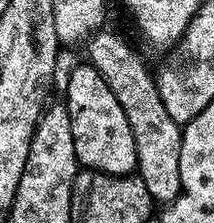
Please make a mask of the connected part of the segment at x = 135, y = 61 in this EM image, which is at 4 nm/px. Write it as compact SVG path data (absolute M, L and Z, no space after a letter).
M109 28L102 29L93 35L87 43L89 49L88 65L95 67L99 76L115 92L115 100L119 100L119 108L123 108L123 116L127 116L127 124L131 124L131 136L135 136L135 152L137 153L136 177L147 184L147 192L151 192L154 203L168 204L179 196L181 185L179 184L179 148L181 147L182 127L175 120L171 120L171 115L167 113L167 108L163 105L163 96L159 96L157 80L152 69L145 67L145 62L120 38L117 34L112 34Z

